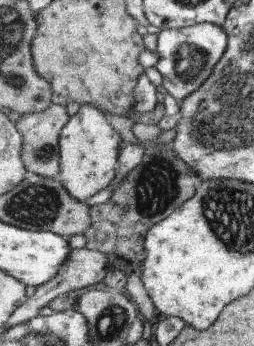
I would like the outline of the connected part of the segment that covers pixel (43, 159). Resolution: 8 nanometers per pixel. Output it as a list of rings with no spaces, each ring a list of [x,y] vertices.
[[[55,103],[43,112],[20,115],[17,126],[19,132],[23,134],[23,164],[27,167],[28,173],[38,174],[45,178],[58,178],[59,172],[61,172],[60,136],[63,127],[67,126],[70,119],[65,105]]]

